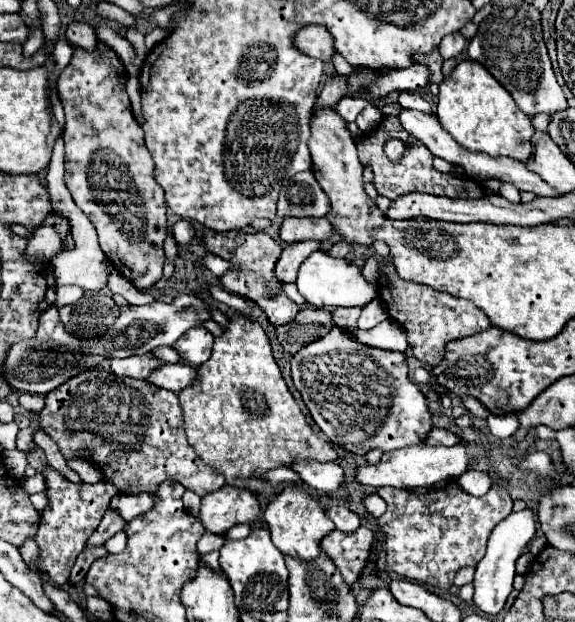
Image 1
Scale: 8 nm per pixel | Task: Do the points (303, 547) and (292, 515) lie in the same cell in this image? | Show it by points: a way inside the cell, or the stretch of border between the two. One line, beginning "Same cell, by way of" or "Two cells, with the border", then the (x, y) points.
Same cell, by way of (297, 546)

